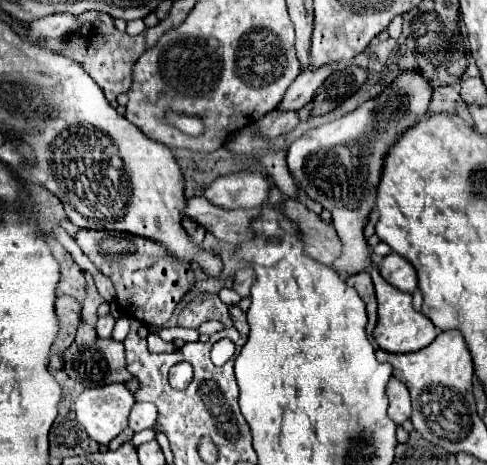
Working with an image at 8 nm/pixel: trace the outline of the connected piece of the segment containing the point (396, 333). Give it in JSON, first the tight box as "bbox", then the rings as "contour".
{"bbox":[370,264,438,354],"contour":[[[376,264],[370,266],[370,274],[372,274],[374,288],[376,288],[376,298],[378,298],[378,324],[374,330],[374,340],[376,340],[378,348],[382,348],[386,352],[400,354],[400,352],[414,352],[414,350],[420,350],[420,348],[432,344],[434,338],[438,336],[438,330],[430,322],[430,318],[426,318],[424,314],[414,310],[412,294],[396,290],[392,284],[388,284],[380,276]]]}

